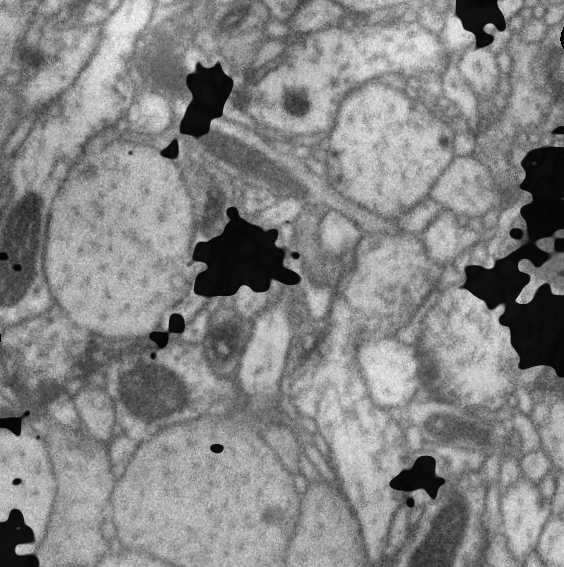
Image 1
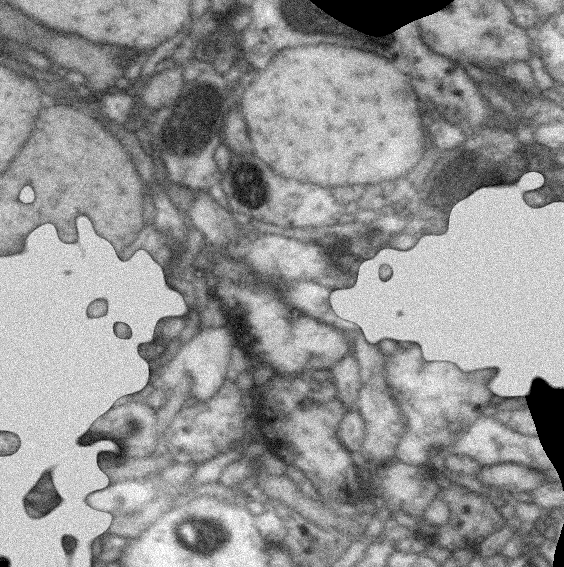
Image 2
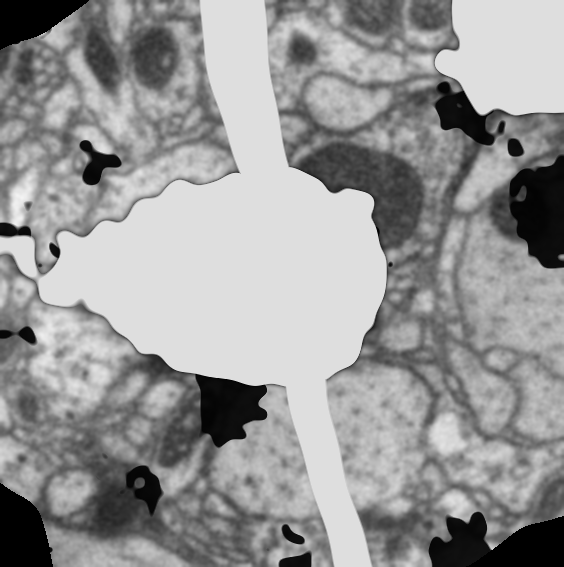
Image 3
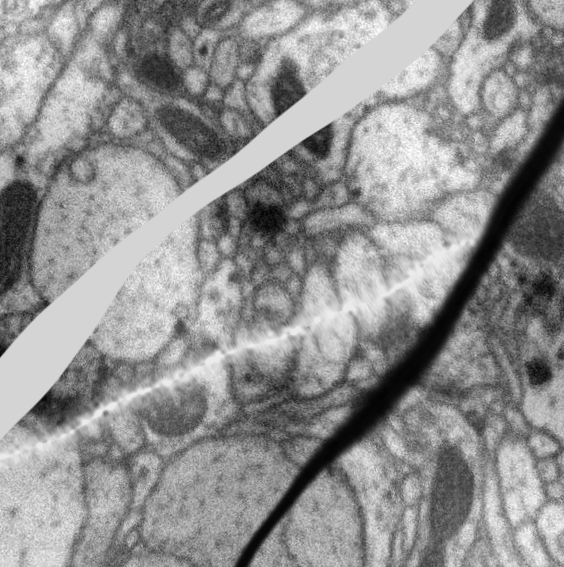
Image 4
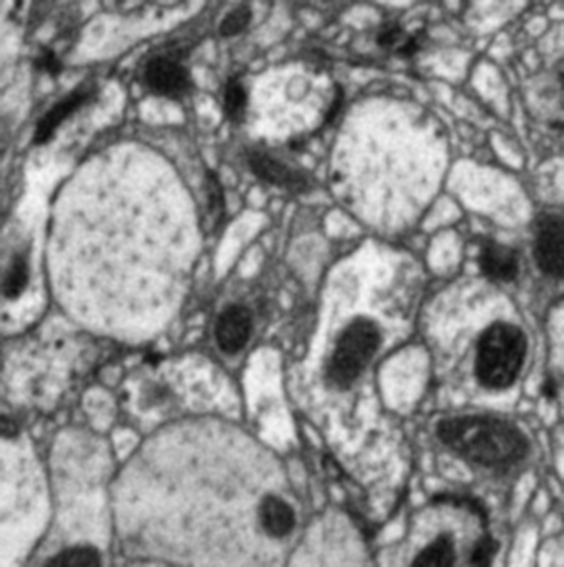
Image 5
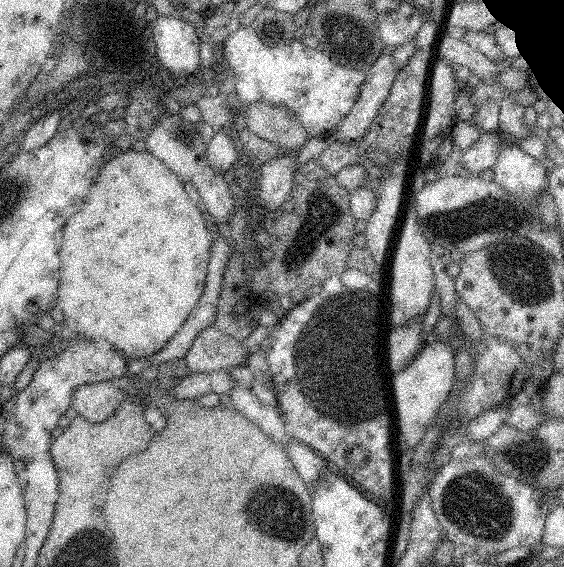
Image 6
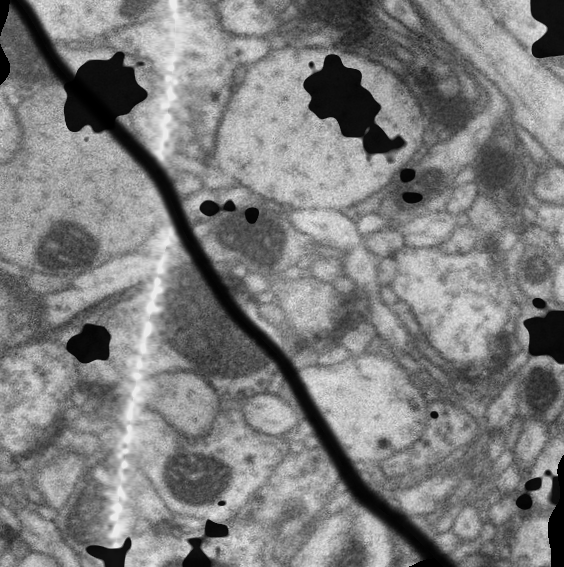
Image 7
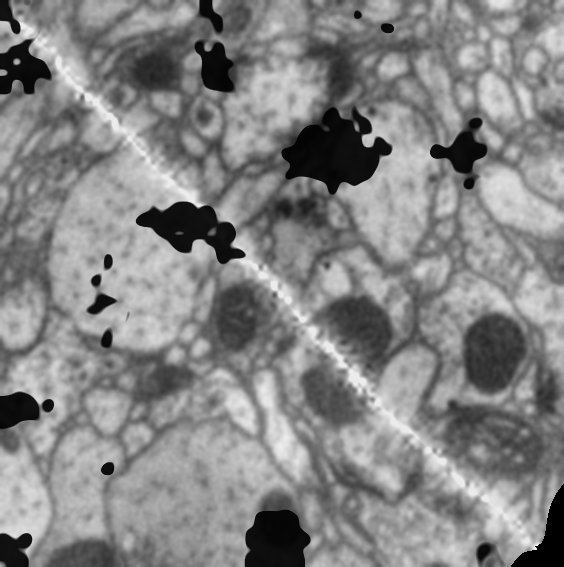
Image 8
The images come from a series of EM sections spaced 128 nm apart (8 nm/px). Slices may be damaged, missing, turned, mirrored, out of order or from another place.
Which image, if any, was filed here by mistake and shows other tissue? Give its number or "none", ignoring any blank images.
none

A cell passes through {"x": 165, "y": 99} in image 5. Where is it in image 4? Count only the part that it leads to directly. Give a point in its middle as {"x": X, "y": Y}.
{"x": 129, "y": 119}

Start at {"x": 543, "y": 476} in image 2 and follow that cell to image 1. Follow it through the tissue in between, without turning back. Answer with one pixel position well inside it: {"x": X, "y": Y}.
{"x": 480, "y": 67}

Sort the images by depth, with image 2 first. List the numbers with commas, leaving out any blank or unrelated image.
2, 4, 1, 5, 8, 7, 3, 6

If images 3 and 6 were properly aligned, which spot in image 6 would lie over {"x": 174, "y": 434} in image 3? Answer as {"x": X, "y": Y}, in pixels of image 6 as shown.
{"x": 188, "y": 136}

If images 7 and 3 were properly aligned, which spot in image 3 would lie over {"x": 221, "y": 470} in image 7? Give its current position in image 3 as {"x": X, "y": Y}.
{"x": 285, "y": 66}

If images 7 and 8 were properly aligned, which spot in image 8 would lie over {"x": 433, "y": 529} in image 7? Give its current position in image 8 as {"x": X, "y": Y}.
{"x": 497, "y": 88}

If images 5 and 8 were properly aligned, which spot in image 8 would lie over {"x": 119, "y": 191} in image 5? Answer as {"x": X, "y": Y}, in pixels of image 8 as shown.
{"x": 124, "y": 196}

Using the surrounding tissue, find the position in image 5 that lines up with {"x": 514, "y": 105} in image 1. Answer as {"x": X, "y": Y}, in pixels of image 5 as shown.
{"x": 514, "y": 105}

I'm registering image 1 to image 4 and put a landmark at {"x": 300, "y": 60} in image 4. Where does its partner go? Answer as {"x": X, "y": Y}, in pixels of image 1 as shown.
{"x": 309, "y": 61}

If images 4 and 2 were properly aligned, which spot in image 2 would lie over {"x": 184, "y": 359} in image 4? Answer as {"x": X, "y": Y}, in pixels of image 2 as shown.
{"x": 237, "y": 167}

